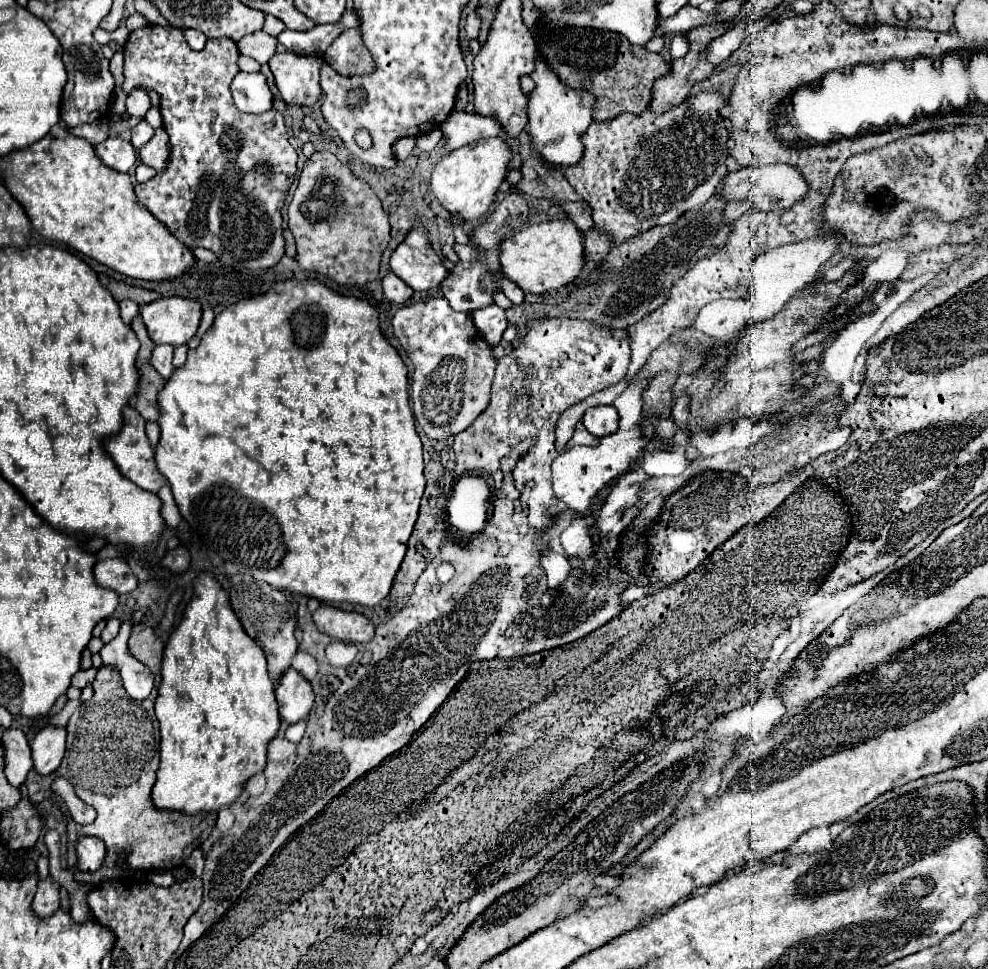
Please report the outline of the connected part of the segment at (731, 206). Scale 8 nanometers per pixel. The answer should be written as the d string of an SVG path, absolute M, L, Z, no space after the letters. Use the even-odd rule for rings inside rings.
M729 201L725 207L725 219L727 221L737 221L745 211L749 211L753 205L749 201Z

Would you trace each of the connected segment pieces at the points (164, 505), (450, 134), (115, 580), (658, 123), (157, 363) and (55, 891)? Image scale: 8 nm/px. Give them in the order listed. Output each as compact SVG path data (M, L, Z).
M165 485L163 491L159 491L159 499L161 499L161 517L165 521L167 527L177 527L181 523L181 515L179 515L179 509L173 501L173 495L171 495L171 489Z
M451 111L451 115L441 125L441 131L447 137L445 149L453 151L485 137L497 137L503 129L491 117L465 111Z
M105 559L95 565L95 579L99 585L115 593L131 593L137 587L137 577L123 559Z
M711 89L701 91L693 99L687 99L663 115L655 115L651 109L647 109L641 115L623 113L613 121L591 123L583 135L583 159L573 167L565 167L563 175L571 187L591 205L595 225L611 235L613 245L619 245L651 227L673 223L685 211L699 209L709 197L713 197L723 175L727 173L725 159L729 155L725 149L729 133L721 115L717 113L717 109L723 105L727 105L725 97Z
M155 345L155 347L153 347L151 365L157 369L157 373L159 373L163 379L169 379L171 373L173 373L171 359L173 359L173 347L167 347L167 345Z
M51 875L39 881L39 887L33 899L33 911L39 917L49 917L59 909L59 889L61 889L59 883Z

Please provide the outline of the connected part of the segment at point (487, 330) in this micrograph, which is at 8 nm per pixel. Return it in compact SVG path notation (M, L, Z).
M489 305L489 307L483 307L483 309L477 309L471 313L471 319L475 323L475 327L481 331L483 339L495 347L501 337L503 337L503 331L507 329L507 319L505 319L505 311L497 305Z

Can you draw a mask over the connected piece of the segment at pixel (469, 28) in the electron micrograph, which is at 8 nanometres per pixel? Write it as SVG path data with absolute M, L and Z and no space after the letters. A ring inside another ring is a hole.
M471 11L467 15L467 21L465 21L465 31L467 31L467 37L473 39L479 35L479 25L481 25L481 19L477 15L477 11Z

